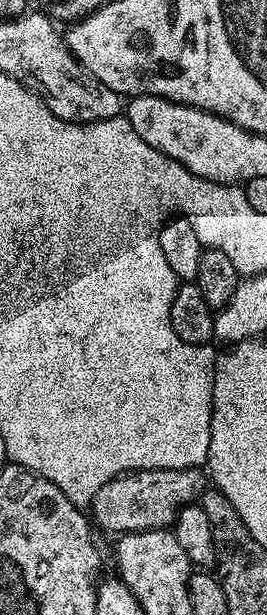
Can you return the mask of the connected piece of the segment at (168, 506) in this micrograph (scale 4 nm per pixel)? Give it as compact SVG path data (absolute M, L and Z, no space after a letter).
M144 468L125 473L108 483L95 494L90 503L91 517L97 524L115 534L144 532L146 529L167 529L175 521L180 509L193 503L208 484L207 475L200 468L158 470Z

